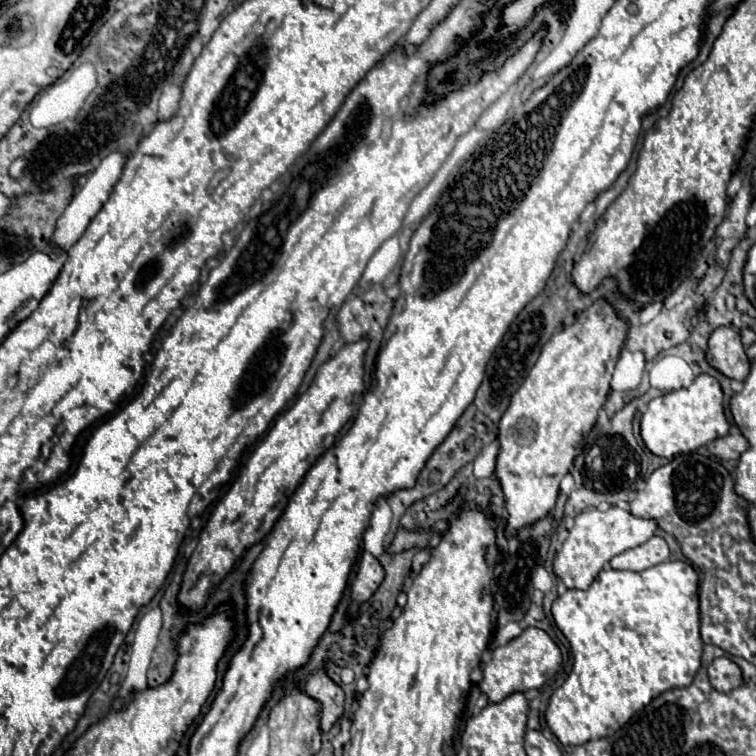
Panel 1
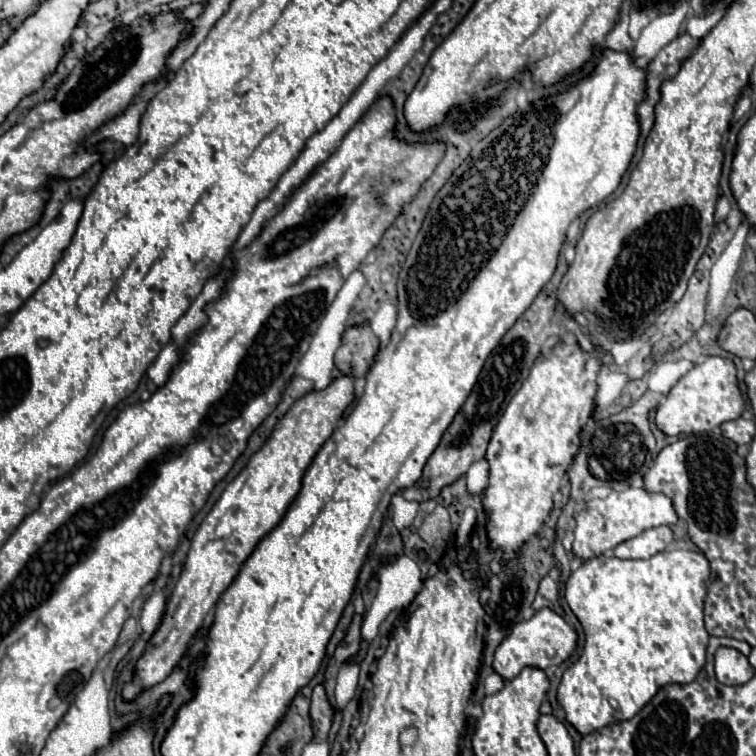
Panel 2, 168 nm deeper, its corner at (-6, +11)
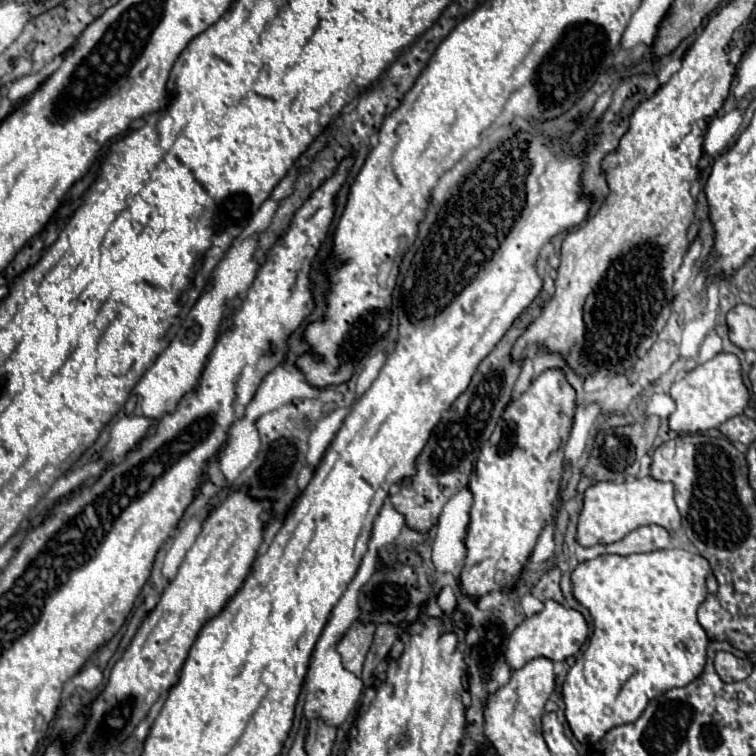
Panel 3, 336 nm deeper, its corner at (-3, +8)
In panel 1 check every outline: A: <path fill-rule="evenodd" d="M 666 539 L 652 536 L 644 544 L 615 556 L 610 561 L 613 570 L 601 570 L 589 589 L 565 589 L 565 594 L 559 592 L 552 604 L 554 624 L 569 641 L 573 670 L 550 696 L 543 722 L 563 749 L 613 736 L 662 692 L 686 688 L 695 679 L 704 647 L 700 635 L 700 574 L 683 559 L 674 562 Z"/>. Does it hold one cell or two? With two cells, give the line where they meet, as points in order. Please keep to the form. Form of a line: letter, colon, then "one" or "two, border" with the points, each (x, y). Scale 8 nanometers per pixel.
A: two, border (671, 559), (661, 561), (638, 571), (613, 570)

